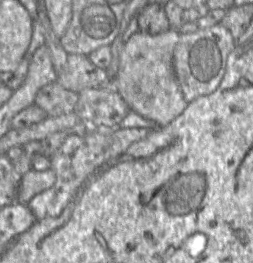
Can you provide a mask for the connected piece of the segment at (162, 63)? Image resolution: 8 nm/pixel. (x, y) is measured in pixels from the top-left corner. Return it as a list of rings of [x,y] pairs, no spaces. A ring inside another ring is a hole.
[[[177,29],[151,36],[135,32],[124,43],[117,72],[117,90],[130,110],[156,122],[157,128],[167,126],[187,107],[173,68],[173,54],[180,33]]]

